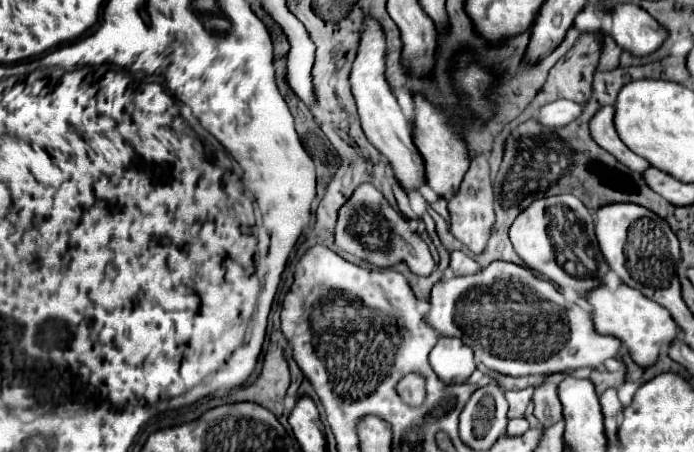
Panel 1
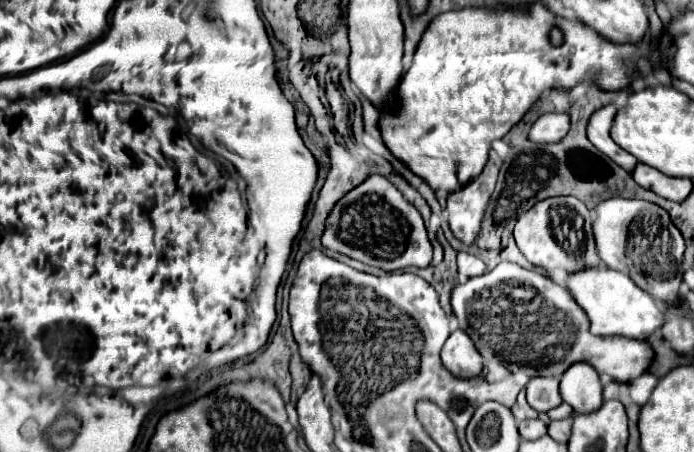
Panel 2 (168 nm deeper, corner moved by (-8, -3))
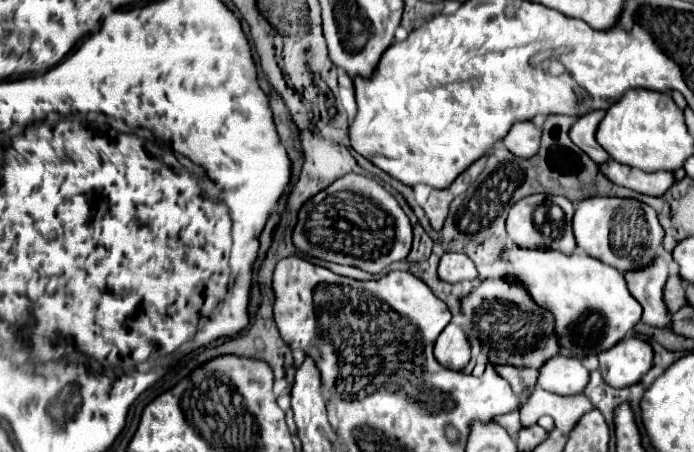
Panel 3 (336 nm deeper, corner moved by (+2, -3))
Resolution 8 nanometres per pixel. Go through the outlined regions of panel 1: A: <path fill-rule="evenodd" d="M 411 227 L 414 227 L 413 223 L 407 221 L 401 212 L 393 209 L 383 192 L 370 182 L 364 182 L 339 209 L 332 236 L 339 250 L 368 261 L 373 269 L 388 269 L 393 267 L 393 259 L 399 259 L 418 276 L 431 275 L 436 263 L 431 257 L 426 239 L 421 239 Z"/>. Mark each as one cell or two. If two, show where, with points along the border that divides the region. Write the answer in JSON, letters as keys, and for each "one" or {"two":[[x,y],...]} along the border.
{"A":"one"}

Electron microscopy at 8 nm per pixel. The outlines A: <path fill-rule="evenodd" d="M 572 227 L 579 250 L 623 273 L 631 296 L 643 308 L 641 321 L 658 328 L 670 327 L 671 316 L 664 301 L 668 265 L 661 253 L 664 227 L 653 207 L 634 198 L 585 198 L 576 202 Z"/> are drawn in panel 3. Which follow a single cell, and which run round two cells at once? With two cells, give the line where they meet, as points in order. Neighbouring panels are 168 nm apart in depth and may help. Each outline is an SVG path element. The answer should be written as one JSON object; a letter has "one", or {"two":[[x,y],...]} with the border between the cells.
{"A":{"two":[[660,251],[647,266],[638,270],[627,270],[623,273]]}}

